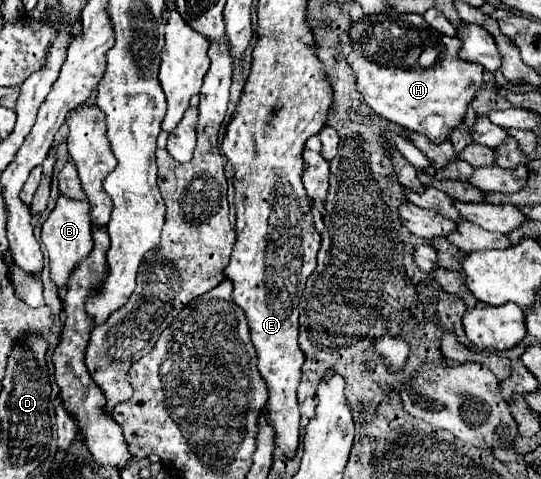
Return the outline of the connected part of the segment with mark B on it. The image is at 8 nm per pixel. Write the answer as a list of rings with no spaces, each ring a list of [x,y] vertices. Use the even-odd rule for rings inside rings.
[[[58,197],[56,207],[50,211],[48,219],[42,223],[42,243],[48,249],[50,257],[50,277],[60,293],[64,293],[68,277],[78,261],[90,255],[92,251],[92,221],[90,221],[90,205],[86,201],[74,201],[70,197]]]

